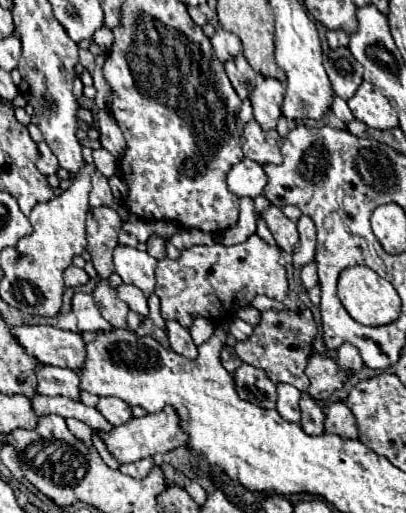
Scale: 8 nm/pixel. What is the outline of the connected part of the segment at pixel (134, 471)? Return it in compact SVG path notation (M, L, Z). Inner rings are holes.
M148 457L148 459L140 459L140 461L136 461L136 463L122 463L122 465L120 465L120 471L126 473L126 475L130 475L130 477L134 477L134 479L142 479L142 477L148 475L148 471L150 471L154 465L156 465L154 459Z

